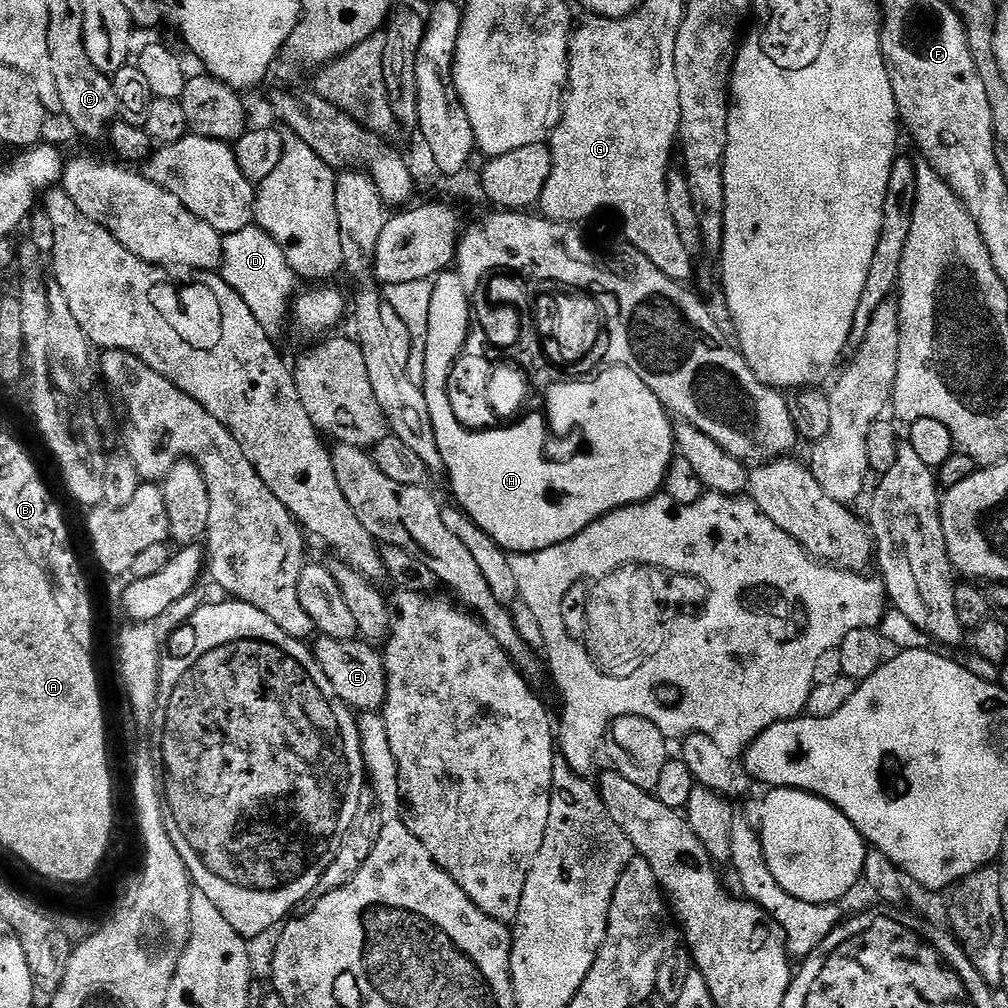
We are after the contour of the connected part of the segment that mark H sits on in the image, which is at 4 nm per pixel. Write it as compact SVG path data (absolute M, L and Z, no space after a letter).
M615 366L605 367L603 371L591 378L576 378L568 383L572 384L555 385L553 383L549 387L550 402L546 413L548 426L538 426L538 422L530 420L528 424L521 427L493 426L482 434L470 434L461 430L459 426L458 432L452 432L452 434L446 428L434 428L434 434L438 438L438 450L442 454L444 472L446 477L448 476L449 482L452 483L453 494L456 495L455 503L463 508L464 513L479 528L486 530L486 534L490 534L490 538L494 538L494 542L498 542L498 546L509 554L541 552L550 546L558 546L562 542L573 540L579 532L586 530L586 526L600 520L606 513L613 512L615 508L625 508L627 504L640 504L644 500L649 500L664 487L666 470L674 455L674 424L670 419L668 409L654 394L654 390L650 390L650 386L646 386L646 382L642 382L642 378L638 378L638 374L634 374L628 368Z

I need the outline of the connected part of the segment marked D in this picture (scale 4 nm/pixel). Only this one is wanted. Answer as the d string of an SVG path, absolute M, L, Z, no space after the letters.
M255 226L227 233L223 242L222 275L225 282L244 299L250 310L254 310L254 318L262 322L262 330L266 330L270 337L279 337L284 323L289 323L290 305L298 292L298 275L290 266L284 249L270 234L266 234L266 230Z

